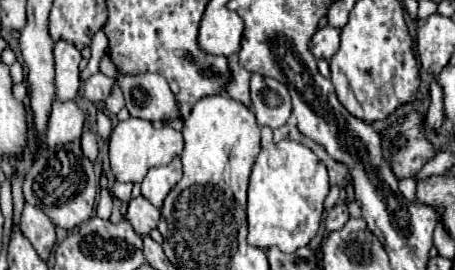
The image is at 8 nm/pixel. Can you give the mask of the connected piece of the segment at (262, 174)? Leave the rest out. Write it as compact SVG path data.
M283 139L273 149L261 149L249 179L247 243L259 249L279 247L283 253L295 253L319 231L323 215L323 199L329 193L329 177L325 163L315 153L291 139Z

